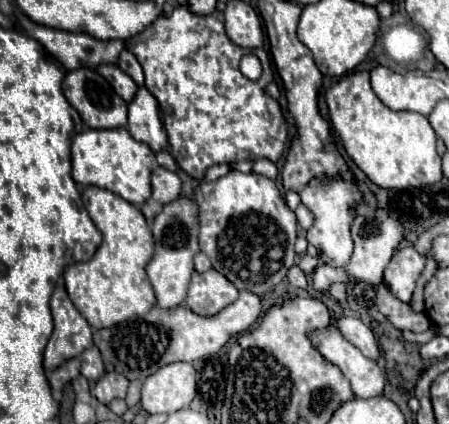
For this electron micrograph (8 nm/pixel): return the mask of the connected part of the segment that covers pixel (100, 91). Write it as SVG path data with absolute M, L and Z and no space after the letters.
M81 67L75 71L69 71L63 79L63 93L67 101L79 111L81 119L93 127L125 127L127 125L127 103L113 91L113 87L93 69Z

